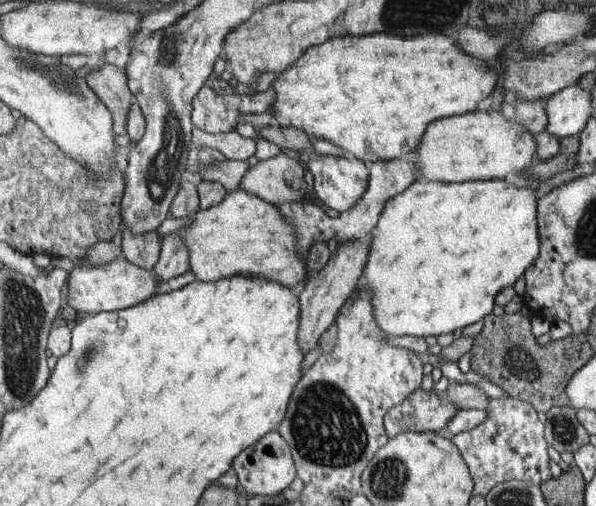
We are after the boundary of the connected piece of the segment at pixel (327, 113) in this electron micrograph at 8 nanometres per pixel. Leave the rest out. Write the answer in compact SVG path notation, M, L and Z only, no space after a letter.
M373 32L361 37L343 36L342 38L331 38L319 45L307 48L299 61L295 61L288 69L285 69L285 72L279 72L277 79L271 83L270 87L275 89L275 100L273 100L273 106L271 106L273 117L277 119L277 123L281 127L285 127L285 129L289 129L289 127L301 129L301 131L305 131L309 137L314 139L327 139L329 143L350 151L362 162L377 162L410 156L411 153L414 153L415 148L417 148L419 138L423 136L427 125L433 122L433 120L442 117L457 116L474 111L479 101L491 95L493 90L495 90L498 78L492 70L487 71L485 59L463 55L463 51L459 47L455 47L453 39L449 39L449 37L443 37L443 35L441 37L439 35L413 37L415 39L403 39L387 33Z

